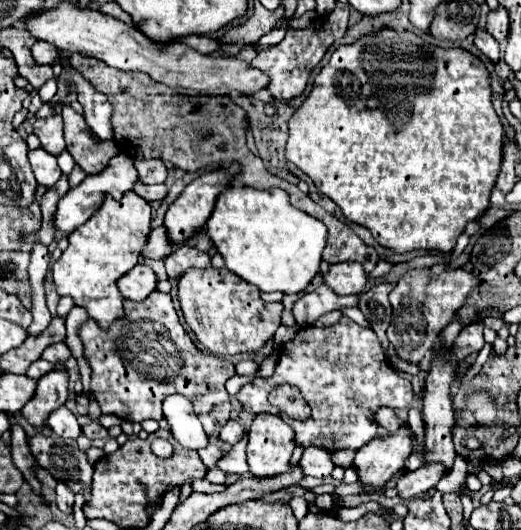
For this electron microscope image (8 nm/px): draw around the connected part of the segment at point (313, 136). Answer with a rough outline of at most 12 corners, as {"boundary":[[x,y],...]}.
{"boundary":[[333,51],[285,157],[395,253],[451,251],[505,131],[485,63]]}

